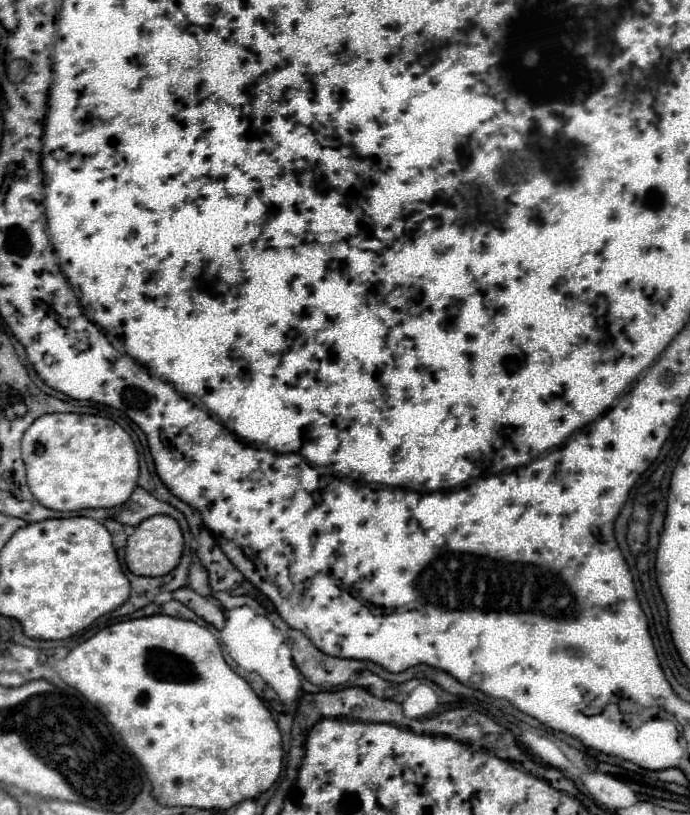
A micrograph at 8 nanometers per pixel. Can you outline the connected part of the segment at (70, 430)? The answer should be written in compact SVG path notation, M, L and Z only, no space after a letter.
M49 413L31 423L21 443L33 497L55 511L117 507L137 487L139 457L129 433L99 415Z

